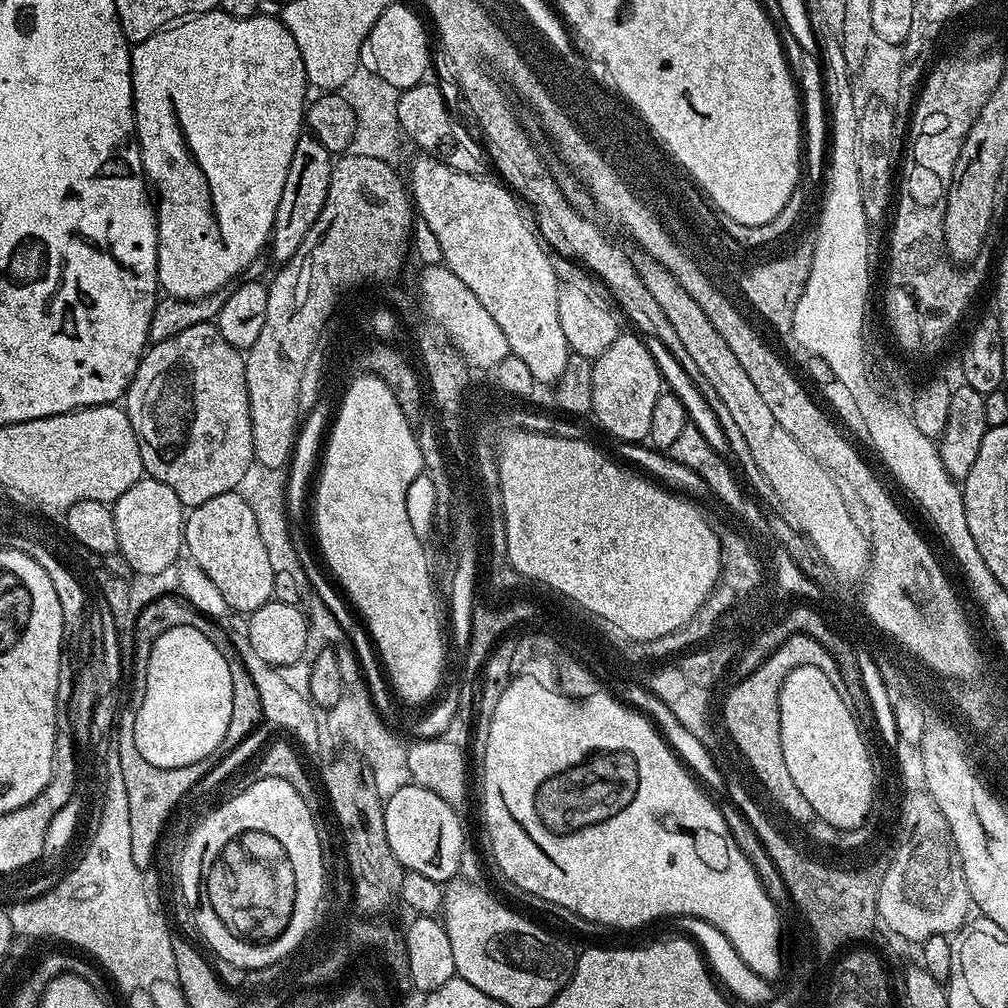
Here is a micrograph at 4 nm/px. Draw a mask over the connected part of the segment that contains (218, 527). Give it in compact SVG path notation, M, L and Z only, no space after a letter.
M237 492L218 494L218 498L210 498L210 502L202 502L202 506L191 509L184 521L184 542L190 559L203 570L206 578L222 590L222 598L226 598L229 609L236 608L243 614L250 614L258 610L266 601L273 599L274 573L271 570L269 555L262 537L258 532L257 519L250 507L239 497Z

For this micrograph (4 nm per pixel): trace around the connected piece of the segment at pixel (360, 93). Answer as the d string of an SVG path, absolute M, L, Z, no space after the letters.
M358 64L338 92L346 98L356 116L355 134L349 144L349 151L356 156L378 158L392 167L399 167L402 160L402 142L404 143L404 135L397 120L401 89L383 81L376 74L371 74L366 66Z

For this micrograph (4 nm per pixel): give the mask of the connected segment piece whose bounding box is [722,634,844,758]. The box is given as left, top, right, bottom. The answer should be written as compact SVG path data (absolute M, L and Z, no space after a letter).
M797 634L782 642L756 670L727 691L722 703L722 716L732 716L732 724L738 724L738 742L742 740L742 746L750 748L752 756L760 758L764 756L764 750L772 756L778 754L778 748L782 748L776 746L780 740L780 691L782 682L792 673L791 665L800 664L801 661L820 665L822 674L826 674L836 688L843 689L844 680L840 677L834 658L830 658L828 651L814 642L814 638Z

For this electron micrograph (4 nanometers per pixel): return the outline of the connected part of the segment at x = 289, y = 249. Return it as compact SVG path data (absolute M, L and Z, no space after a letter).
M302 134L298 138L298 146L294 146L294 158L290 158L290 170L286 170L286 186L282 186L282 198L278 198L278 210L274 214L270 252L272 248L276 262L294 258L298 246L302 246L302 238L310 234L310 226L314 226L330 190L333 163L333 153L328 152L316 136Z

